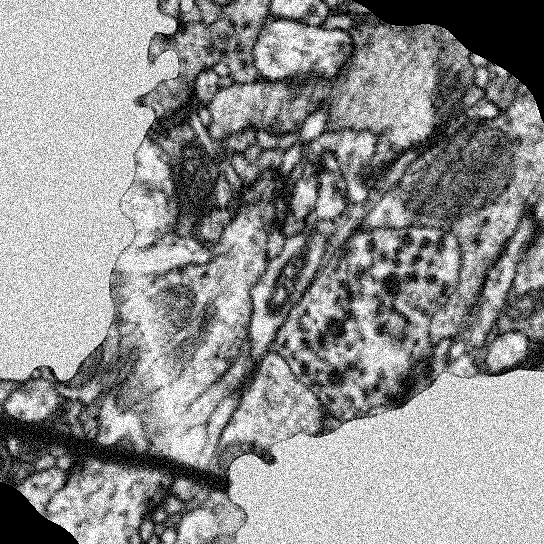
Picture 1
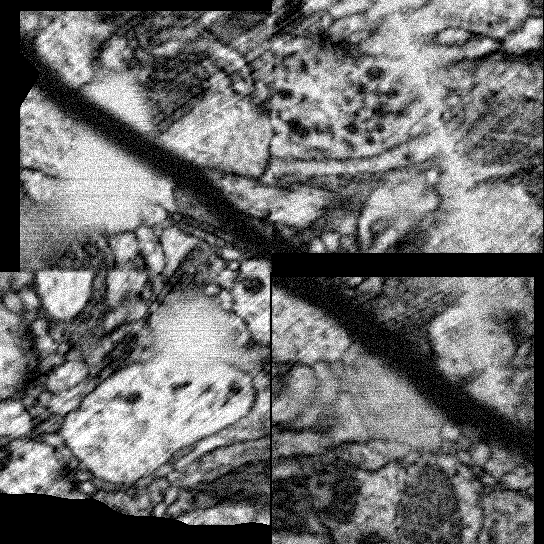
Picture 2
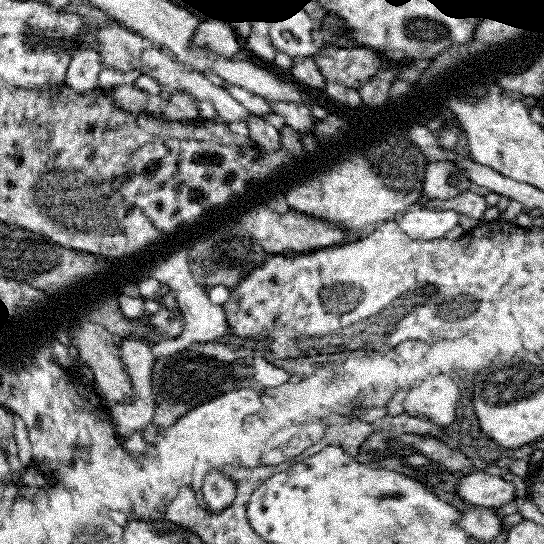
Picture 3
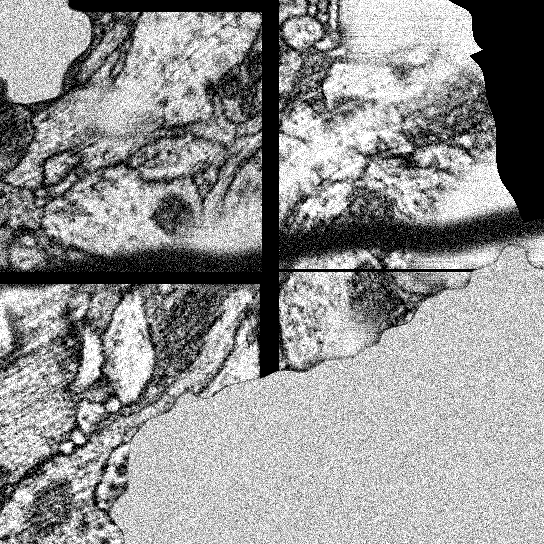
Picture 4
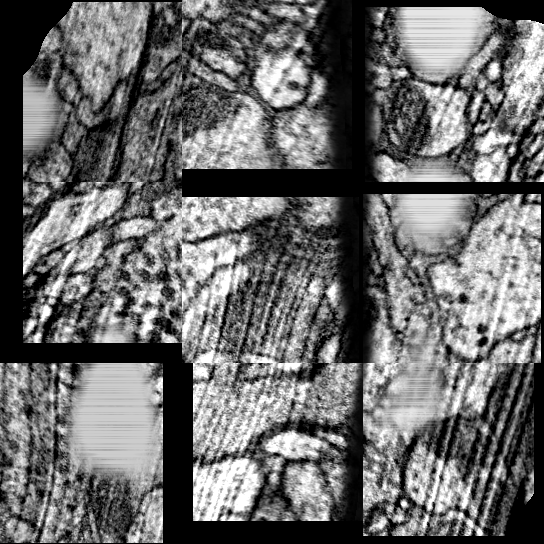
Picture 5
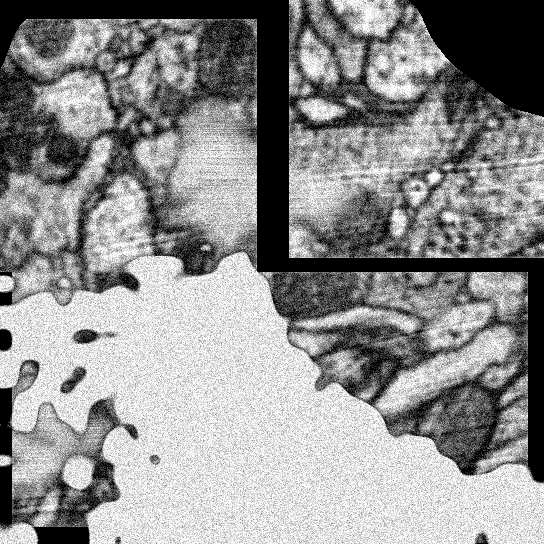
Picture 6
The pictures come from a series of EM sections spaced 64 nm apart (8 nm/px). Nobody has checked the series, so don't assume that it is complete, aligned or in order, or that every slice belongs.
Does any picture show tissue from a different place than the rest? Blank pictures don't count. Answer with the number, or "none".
none

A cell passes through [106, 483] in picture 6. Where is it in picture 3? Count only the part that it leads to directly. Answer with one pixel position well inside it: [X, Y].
[537, 339]

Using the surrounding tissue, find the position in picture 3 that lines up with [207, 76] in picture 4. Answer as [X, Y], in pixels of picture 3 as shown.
[347, 475]

